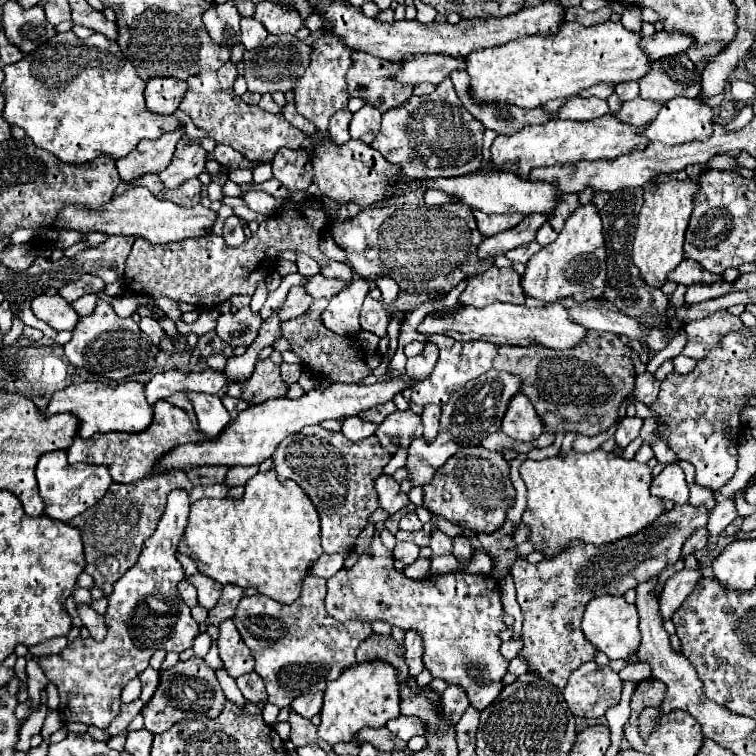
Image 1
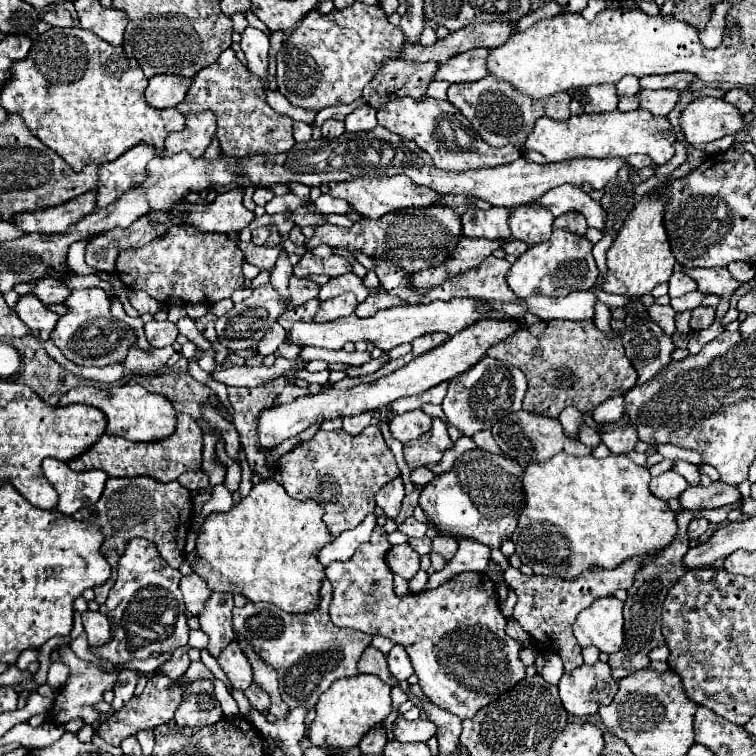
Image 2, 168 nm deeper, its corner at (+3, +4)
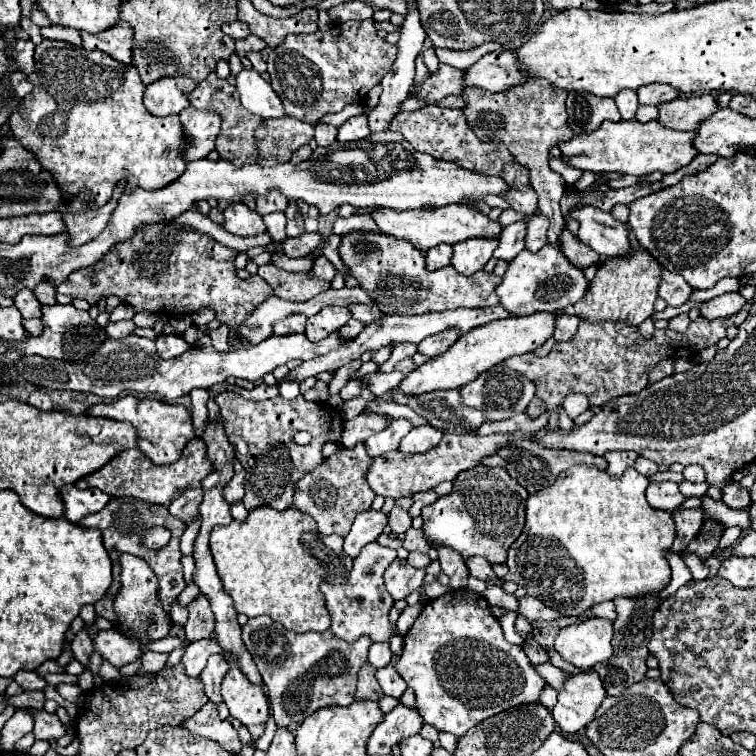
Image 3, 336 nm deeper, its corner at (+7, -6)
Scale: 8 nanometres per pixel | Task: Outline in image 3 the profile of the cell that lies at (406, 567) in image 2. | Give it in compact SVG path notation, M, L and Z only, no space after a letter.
M395 559L385 571L385 587L393 599L405 599L421 585L423 577L423 569L415 569L403 559Z

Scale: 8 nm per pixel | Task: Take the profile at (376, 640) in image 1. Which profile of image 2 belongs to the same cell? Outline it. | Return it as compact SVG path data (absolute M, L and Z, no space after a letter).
M367 647L359 659L359 673L369 673L369 675L375 675L379 677L381 681L389 683L391 687L395 685L393 677L389 675L389 669L387 669L387 659L381 651L377 651L375 647Z

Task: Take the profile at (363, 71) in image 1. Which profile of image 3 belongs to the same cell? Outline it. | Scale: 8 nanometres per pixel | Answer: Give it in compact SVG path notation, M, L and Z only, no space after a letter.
M441 63L435 73L429 73L423 83L415 85L415 91L411 93L411 97L425 99L427 103L437 103L445 95L459 95L463 91L461 77L463 77L461 69Z

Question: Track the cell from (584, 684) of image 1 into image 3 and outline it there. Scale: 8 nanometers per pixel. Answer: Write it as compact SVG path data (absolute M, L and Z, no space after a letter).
M595 671L577 673L559 689L559 701L551 715L563 731L575 733L595 719L595 711L605 697L605 687Z

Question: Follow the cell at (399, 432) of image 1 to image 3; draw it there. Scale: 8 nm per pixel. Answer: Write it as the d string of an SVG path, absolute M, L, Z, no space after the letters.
M423 425L423 427L413 427L399 443L399 451L403 453L425 453L429 449L433 449L439 441L441 441L443 433L437 431L431 425Z

